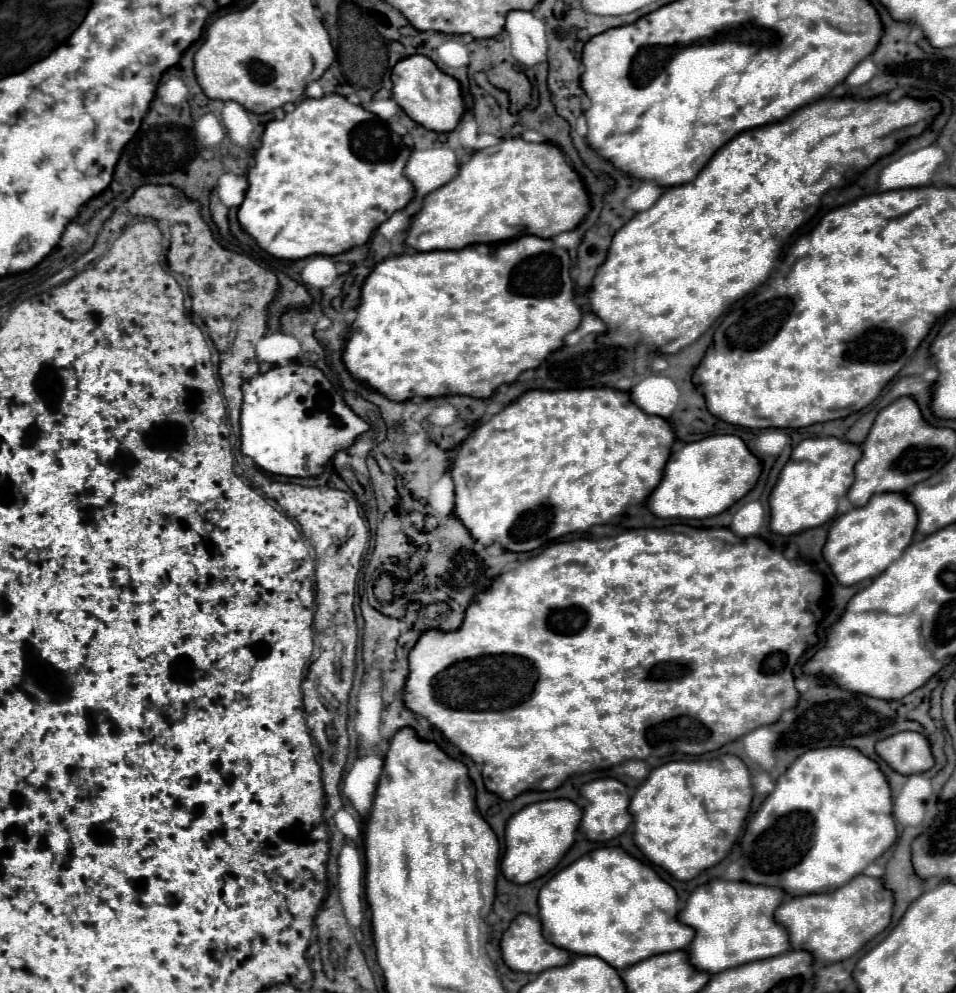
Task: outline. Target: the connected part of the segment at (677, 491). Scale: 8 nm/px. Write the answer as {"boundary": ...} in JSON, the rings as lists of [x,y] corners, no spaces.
{"boundary":[[[708,436],[676,450],[664,468],[664,478],[648,496],[646,506],[658,518],[708,518],[724,512],[746,496],[762,466],[738,436]]]}

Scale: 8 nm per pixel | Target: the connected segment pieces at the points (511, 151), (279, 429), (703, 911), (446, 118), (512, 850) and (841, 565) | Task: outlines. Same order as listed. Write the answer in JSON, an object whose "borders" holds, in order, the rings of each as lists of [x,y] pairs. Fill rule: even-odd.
{"borders":[[[[504,138],[496,146],[478,150],[468,162],[462,162],[458,174],[438,190],[430,192],[422,200],[422,208],[414,214],[408,226],[406,246],[418,252],[430,250],[460,250],[470,244],[492,244],[524,234],[538,238],[554,238],[560,232],[574,230],[578,222],[588,214],[590,200],[582,180],[566,162],[562,150],[554,144],[532,144],[522,138]]],[[[288,364],[256,374],[242,384],[240,450],[270,474],[318,476],[334,452],[348,448],[370,426],[356,416],[314,366]]],[[[712,880],[698,886],[680,910],[678,920],[694,928],[694,940],[686,950],[690,964],[698,972],[718,974],[734,966],[754,960],[780,956],[790,950],[784,926],[774,920],[774,910],[780,906],[784,892],[772,886],[758,886],[748,882]]],[[[422,54],[408,56],[392,68],[392,98],[418,124],[434,132],[452,132],[464,114],[464,100],[456,78],[438,70],[438,66]]],[[[544,800],[516,812],[506,822],[504,832],[506,850],[500,862],[504,878],[514,884],[528,884],[550,872],[574,844],[574,834],[578,830],[580,818],[582,810],[570,800]]],[[[886,492],[882,496],[874,496],[870,504],[862,508],[852,508],[850,512],[834,520],[834,524],[828,530],[822,556],[842,586],[864,582],[882,574],[890,562],[902,556],[902,552],[914,538],[916,522],[916,510],[904,494]]]]}

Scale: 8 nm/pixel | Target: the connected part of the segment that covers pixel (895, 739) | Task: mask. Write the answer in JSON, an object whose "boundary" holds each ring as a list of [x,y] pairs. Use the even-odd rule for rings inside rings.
{"boundary":[[[898,732],[894,736],[888,736],[886,740],[878,740],[876,754],[898,774],[922,774],[934,766],[930,742],[918,732]]]}

